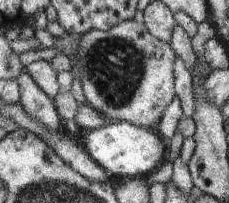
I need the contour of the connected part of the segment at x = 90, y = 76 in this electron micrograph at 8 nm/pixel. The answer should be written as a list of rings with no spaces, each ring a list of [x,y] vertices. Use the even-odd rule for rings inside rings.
[[[130,19],[109,31],[91,30],[83,34],[75,65],[87,103],[109,122],[125,120],[139,127],[154,128],[163,109],[173,101],[173,50],[147,31],[144,23]]]

